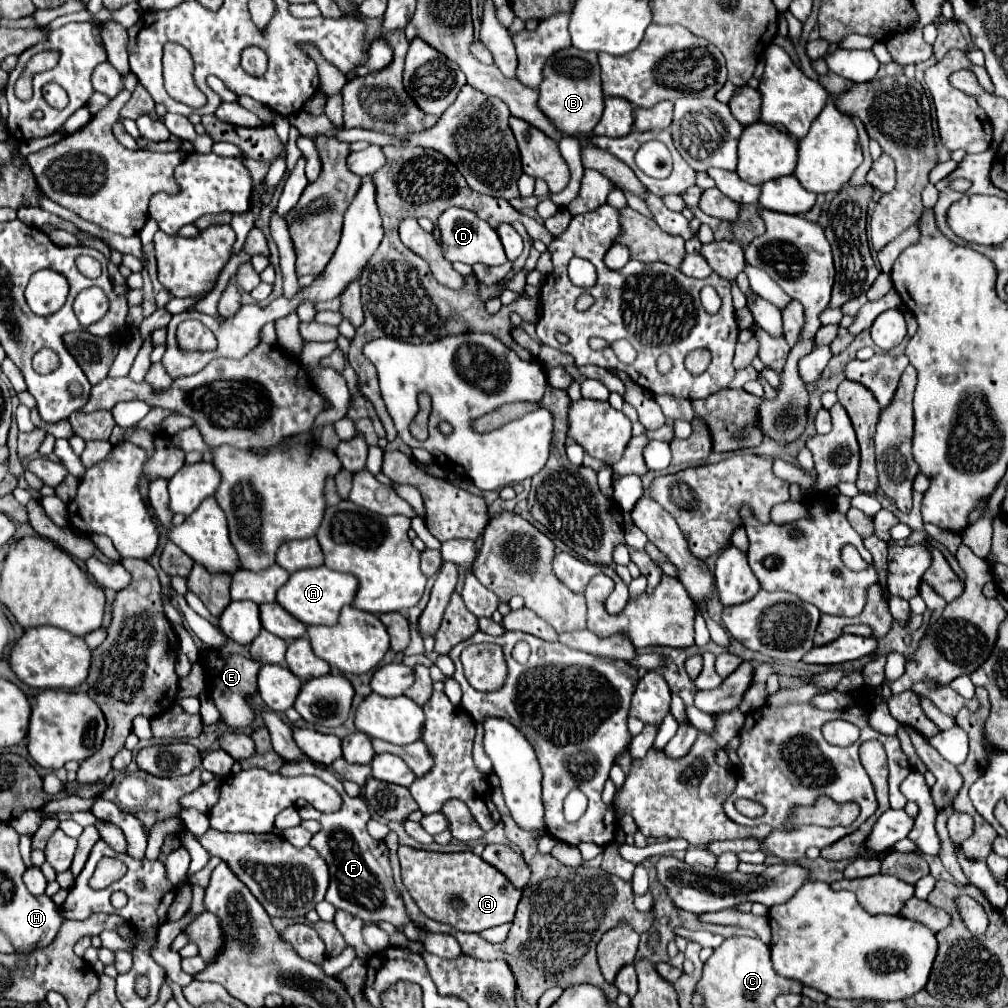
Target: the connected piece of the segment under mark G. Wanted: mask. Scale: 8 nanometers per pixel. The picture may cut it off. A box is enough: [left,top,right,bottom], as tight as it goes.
[399,845,523,933]

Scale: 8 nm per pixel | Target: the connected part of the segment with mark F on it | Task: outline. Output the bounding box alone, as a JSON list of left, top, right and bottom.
[299,789,461,959]

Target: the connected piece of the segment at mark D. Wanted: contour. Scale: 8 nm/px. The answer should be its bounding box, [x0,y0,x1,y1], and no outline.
[439,207,507,265]

